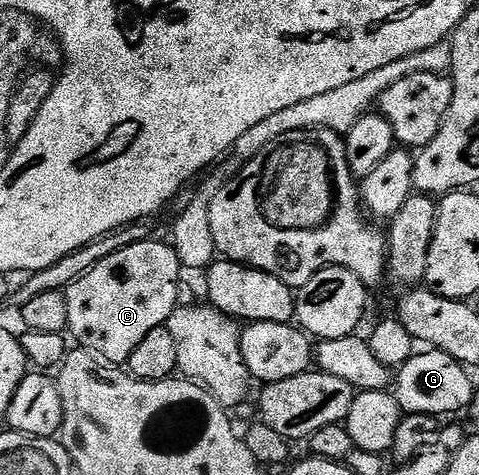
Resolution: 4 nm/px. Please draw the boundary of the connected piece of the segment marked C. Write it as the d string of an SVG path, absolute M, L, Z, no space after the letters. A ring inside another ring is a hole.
M148 239L141 243L133 243L109 255L109 259L101 259L97 267L81 275L65 291L69 303L67 327L70 336L72 338L75 336L79 340L76 342L82 348L92 349L95 356L102 357L104 361L116 367L126 366L133 351L137 351L137 347L141 344L141 339L145 339L149 331L166 325L178 306L177 285L181 280L181 266L175 254L174 244L164 241Z

